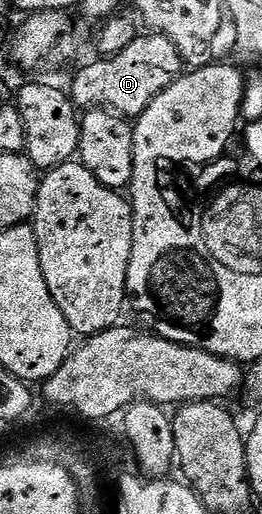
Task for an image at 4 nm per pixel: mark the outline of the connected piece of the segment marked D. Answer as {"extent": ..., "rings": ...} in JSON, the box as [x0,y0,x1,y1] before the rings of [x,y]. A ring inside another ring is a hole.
{"extent":[71,31,183,119],"rings":[[[152,31],[139,35],[135,43],[123,47],[110,57],[101,57],[85,65],[73,77],[71,96],[78,110],[88,111],[94,107],[108,109],[126,119],[136,119],[147,111],[147,107],[171,83],[182,76],[183,58],[181,53],[162,33]]]}

